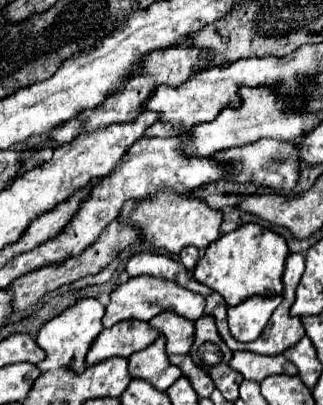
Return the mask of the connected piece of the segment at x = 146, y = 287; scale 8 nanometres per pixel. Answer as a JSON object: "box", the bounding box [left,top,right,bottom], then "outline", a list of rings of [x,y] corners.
{"box":[103,279,205,327],"outline":[[[129,279],[111,293],[111,303],[105,309],[103,327],[113,327],[115,323],[127,319],[149,321],[153,315],[159,315],[161,311],[175,311],[177,315],[189,321],[197,321],[203,315],[203,301],[205,299],[199,293],[185,291],[183,287],[177,287],[177,283],[165,283],[165,279]]]}

